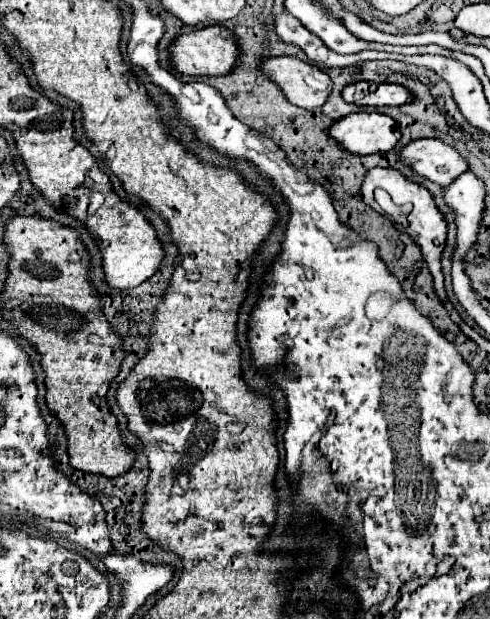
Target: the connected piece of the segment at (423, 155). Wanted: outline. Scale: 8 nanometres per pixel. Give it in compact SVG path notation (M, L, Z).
M415 139L399 155L411 171L443 187L467 171L467 163L459 151L439 139Z

